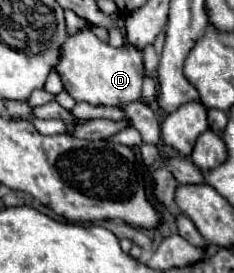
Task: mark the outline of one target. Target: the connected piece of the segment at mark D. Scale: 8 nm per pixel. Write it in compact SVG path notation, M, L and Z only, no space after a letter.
M81 31L79 35L69 35L61 49L61 59L57 63L65 91L75 101L85 101L89 105L111 105L121 107L141 99L143 85L143 49L137 49L129 41L123 47L111 47L109 43L97 39L91 31Z

